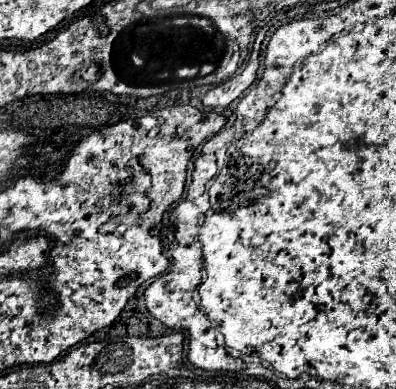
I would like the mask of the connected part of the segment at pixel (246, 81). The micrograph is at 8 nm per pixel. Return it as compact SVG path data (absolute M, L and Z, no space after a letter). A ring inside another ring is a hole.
M270 21L257 32L253 43L252 57L250 57L248 65L244 67L244 71L238 71L238 73L234 73L228 81L212 87L212 89L204 95L204 99L202 99L202 103L204 103L206 107L212 107L212 109L214 109L214 107L226 107L226 105L230 105L234 99L242 97L242 93L252 85L252 81L256 79L259 68L261 44L266 36L266 32L270 28L269 23Z

